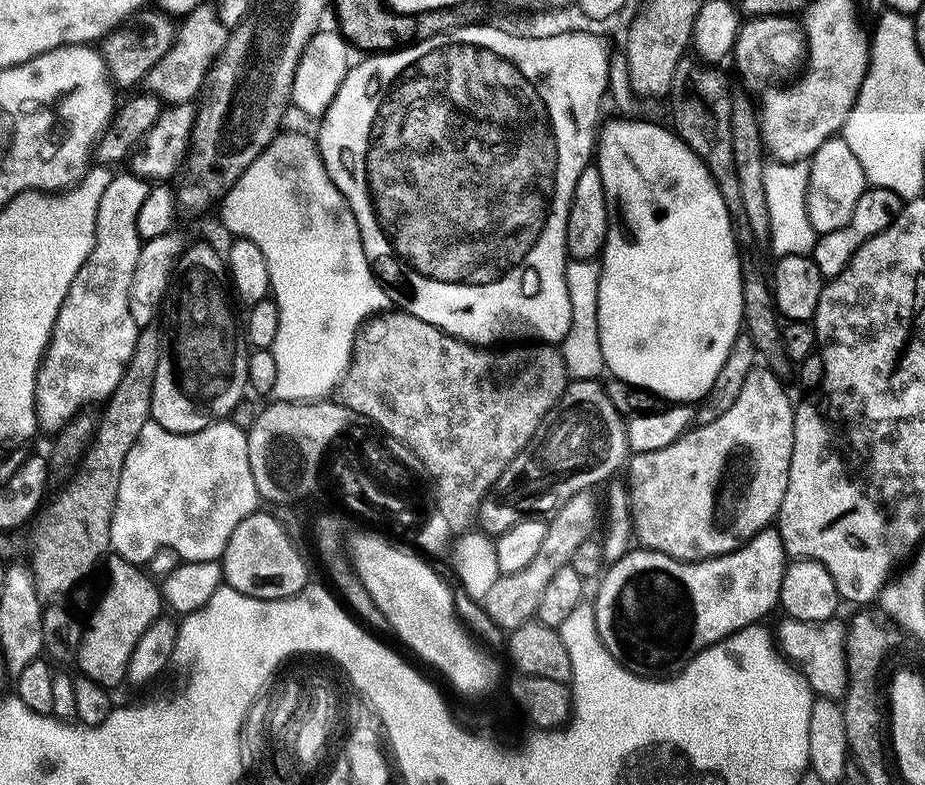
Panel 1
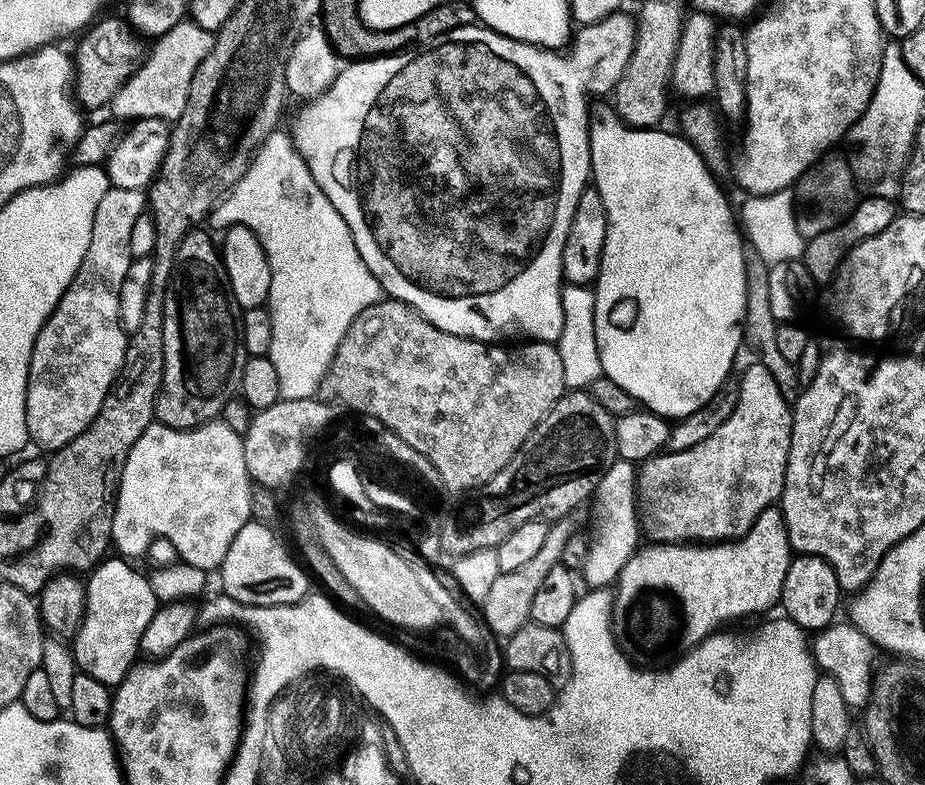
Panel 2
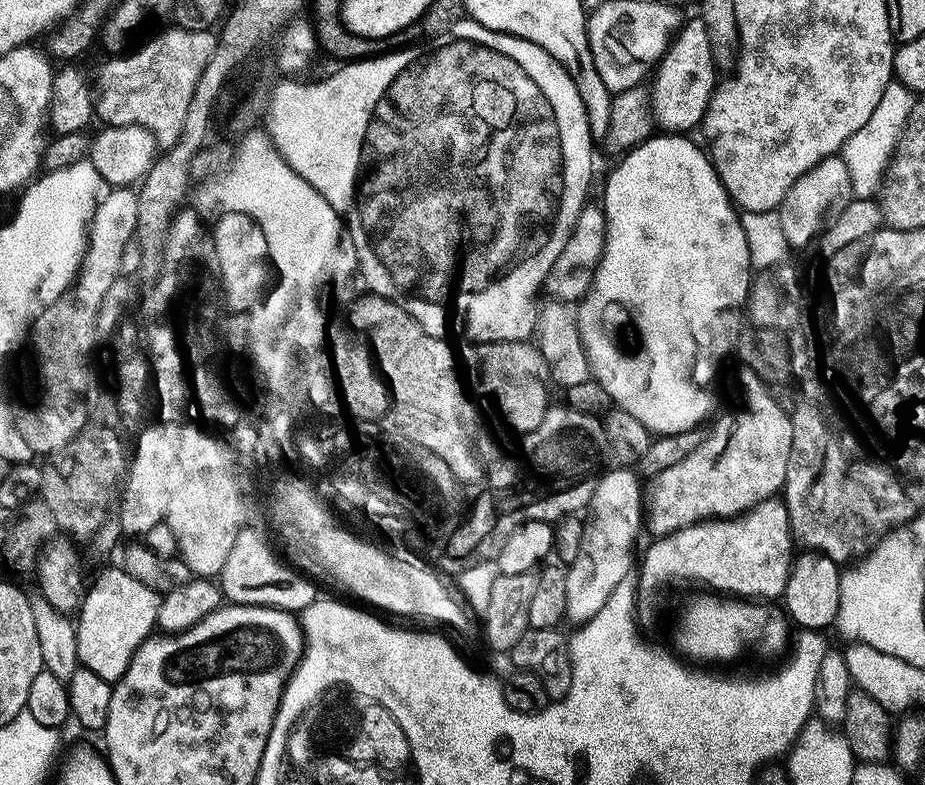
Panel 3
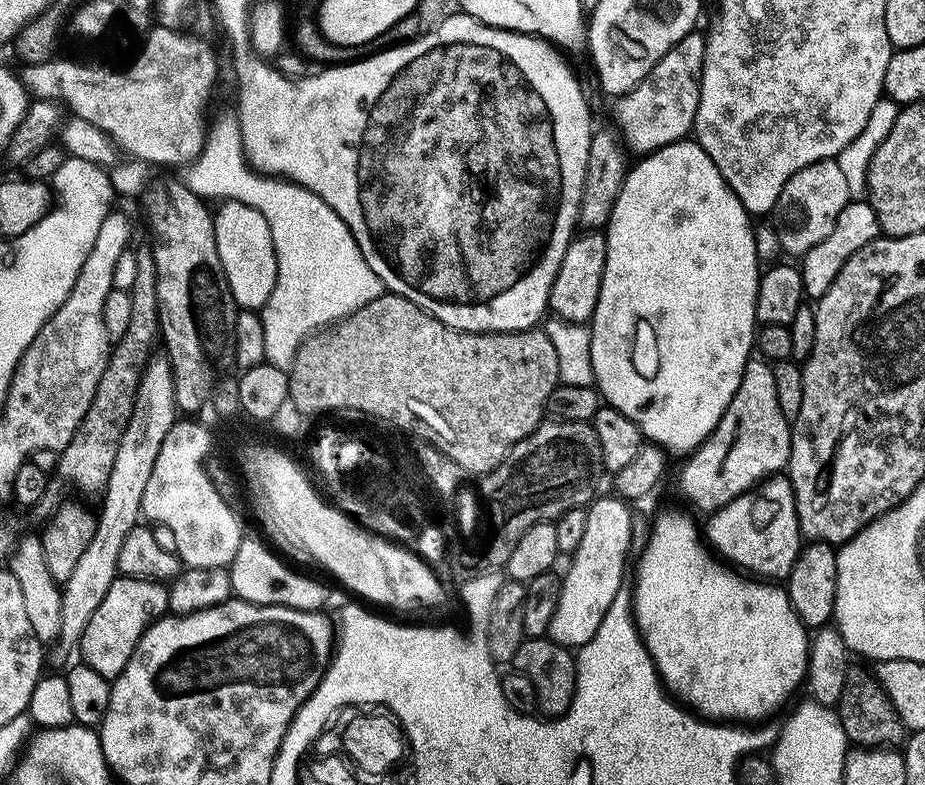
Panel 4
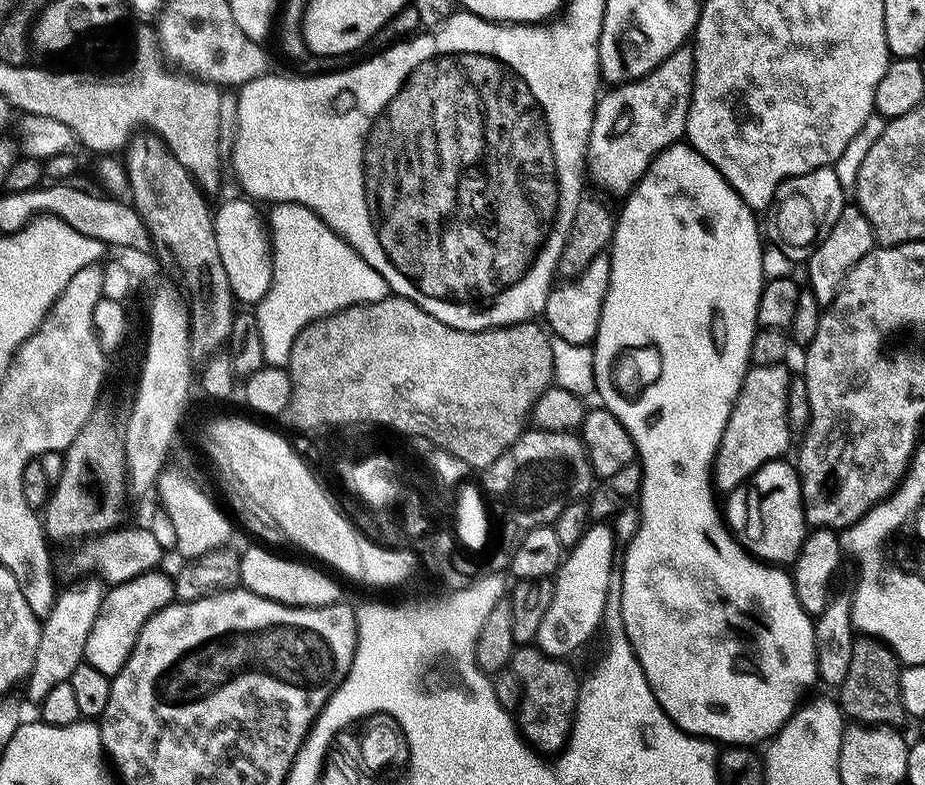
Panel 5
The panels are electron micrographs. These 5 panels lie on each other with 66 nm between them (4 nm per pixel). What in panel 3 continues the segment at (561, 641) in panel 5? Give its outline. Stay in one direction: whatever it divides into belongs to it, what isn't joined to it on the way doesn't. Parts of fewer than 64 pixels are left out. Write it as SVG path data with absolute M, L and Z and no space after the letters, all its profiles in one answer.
M614 468L610 471L605 473L603 479L600 480L598 490L595 491L594 498L591 500L587 510L586 510L586 517L584 520L584 536L582 540L582 546L580 550L580 556L578 556L578 560L574 563L572 567L567 569L567 614L565 619L574 626L579 626L585 624L590 620L590 618L594 618L596 614L598 614L599 610L602 610L602 607L606 606L606 602L610 600L611 594L614 594L614 590L618 588L622 579L626 578L626 574L630 571L633 571L634 564L632 564L634 560L634 554L636 554L636 540L640 533L643 531L644 528L644 489L642 490L640 484L642 484L639 475L630 468Z

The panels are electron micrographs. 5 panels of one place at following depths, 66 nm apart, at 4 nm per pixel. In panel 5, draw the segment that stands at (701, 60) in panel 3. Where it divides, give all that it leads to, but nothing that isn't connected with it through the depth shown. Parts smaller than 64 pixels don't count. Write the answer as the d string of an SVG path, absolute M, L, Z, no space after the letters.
M685 46L644 79L605 91L596 105L588 146L586 168L591 183L593 180L609 197L627 197L657 156L687 137L695 81L696 53Z

